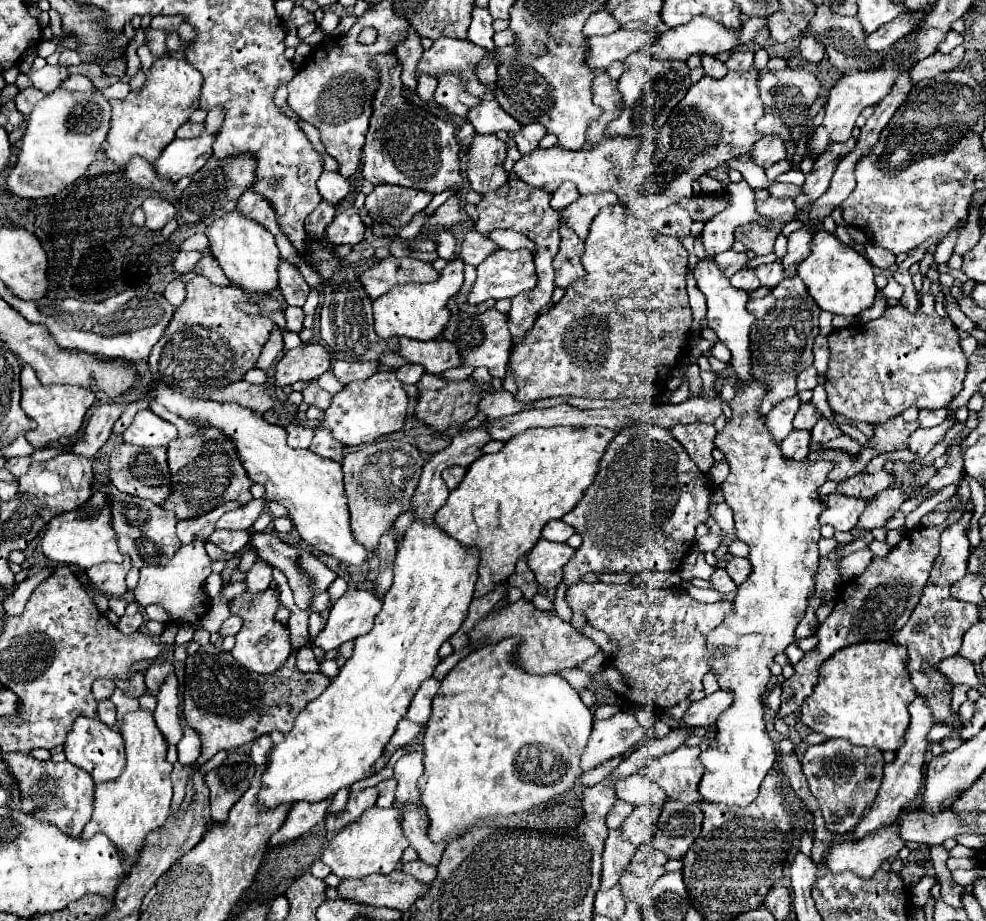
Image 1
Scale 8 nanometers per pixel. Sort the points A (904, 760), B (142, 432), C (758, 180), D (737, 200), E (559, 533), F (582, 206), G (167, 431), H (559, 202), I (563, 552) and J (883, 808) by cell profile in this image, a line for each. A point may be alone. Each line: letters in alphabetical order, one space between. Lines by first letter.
A J
B G
C
D
E
F
H
I

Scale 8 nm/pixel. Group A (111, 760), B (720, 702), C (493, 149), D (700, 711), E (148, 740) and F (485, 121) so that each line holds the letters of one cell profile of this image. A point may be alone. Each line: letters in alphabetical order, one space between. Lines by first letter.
A
B D
C
E
F

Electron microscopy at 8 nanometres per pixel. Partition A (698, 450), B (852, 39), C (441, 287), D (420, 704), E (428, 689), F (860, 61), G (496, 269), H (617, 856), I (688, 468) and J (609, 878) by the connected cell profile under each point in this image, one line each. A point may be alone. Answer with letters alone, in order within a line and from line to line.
A
B F
C
D E
G
H J
I

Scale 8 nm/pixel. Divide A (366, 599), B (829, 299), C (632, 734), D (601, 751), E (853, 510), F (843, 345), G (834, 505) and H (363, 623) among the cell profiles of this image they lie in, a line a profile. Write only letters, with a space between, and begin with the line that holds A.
A H
B
C D
E G
F

